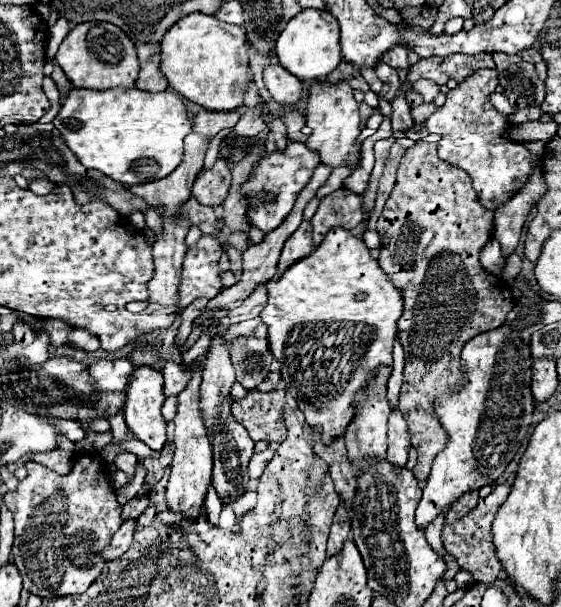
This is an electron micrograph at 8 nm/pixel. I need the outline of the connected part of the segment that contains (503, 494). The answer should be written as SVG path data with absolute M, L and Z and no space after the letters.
M509 483L497 485L491 491L491 495L487 495L485 499L479 499L477 507L471 509L463 519L443 527L443 545L445 545L445 549L457 559L461 569L471 571L473 579L479 581L479 583L485 583L485 585L493 583L497 579L499 571L501 571L501 561L497 559L495 545L493 545L493 539L491 539L491 523L495 519L495 513L499 511L501 503L507 499L509 489L511 489Z

